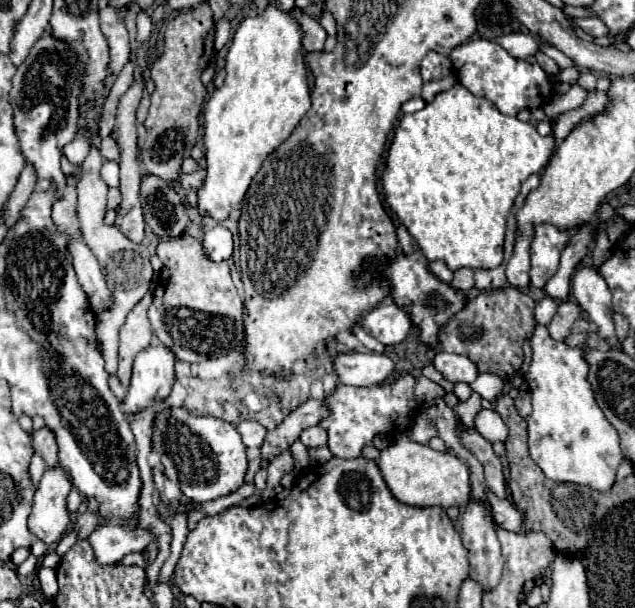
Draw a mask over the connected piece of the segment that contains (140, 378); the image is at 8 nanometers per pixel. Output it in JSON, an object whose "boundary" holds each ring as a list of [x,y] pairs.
{"boundary":[[[163,344],[139,352],[133,364],[129,392],[123,400],[123,412],[133,416],[149,406],[163,404],[175,382],[175,356]]]}

